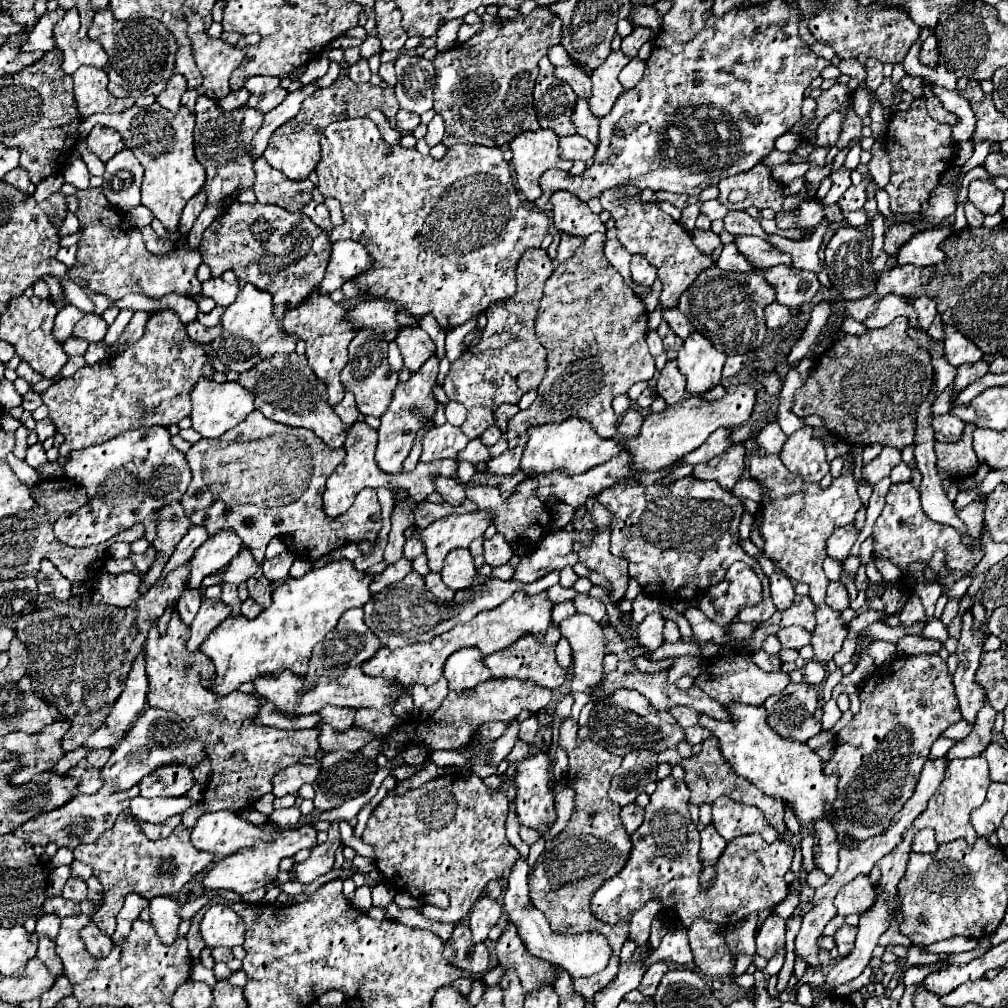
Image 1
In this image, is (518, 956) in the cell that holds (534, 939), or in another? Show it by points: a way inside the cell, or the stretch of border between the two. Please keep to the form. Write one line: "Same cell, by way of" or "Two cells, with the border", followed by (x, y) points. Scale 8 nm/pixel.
Two cells, with the border (510, 923), (518, 928), (519, 936), (525, 943), (526, 949), (534, 957), (549, 961), (556, 968)

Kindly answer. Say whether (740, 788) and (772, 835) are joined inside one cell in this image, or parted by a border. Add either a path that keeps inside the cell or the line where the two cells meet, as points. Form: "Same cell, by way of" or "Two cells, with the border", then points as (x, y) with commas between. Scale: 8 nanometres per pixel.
Two cells, with the border (712, 805), (717, 798), (725, 795), (734, 801), (741, 802), (741, 804), (754, 806), (761, 810), (765, 820), (779, 831), (780, 837)

